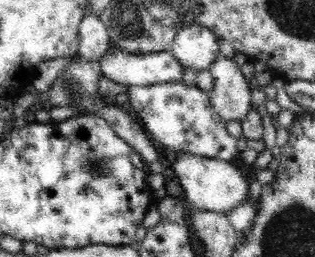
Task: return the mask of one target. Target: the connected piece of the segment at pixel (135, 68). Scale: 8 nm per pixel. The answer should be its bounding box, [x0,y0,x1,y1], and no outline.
[98,40,184,87]

